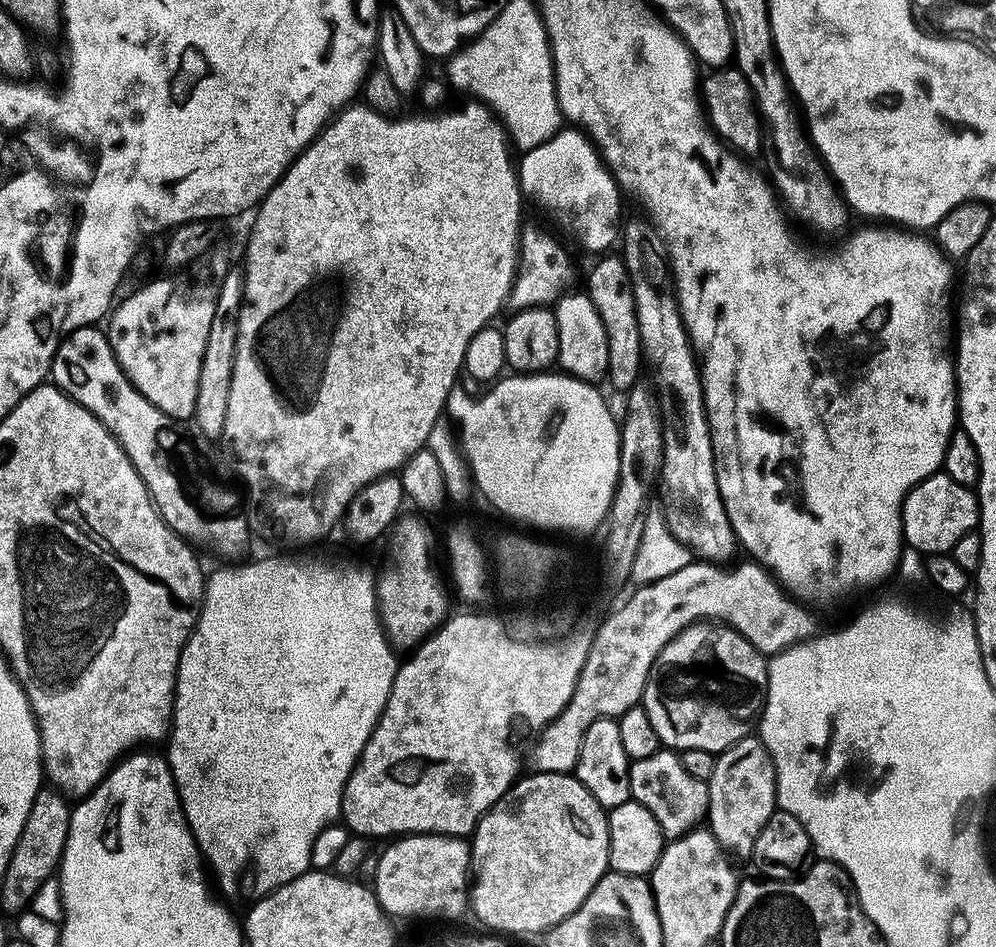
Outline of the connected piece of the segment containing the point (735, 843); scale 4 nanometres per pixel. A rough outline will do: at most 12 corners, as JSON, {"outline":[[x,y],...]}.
{"outline":[[743,736],[715,757],[707,827],[751,857],[777,811],[776,767]]}

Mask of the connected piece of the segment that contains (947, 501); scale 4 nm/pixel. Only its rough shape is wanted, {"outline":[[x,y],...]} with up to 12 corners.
{"outline":[[941,470],[904,499],[904,542],[948,554],[980,502]]}

